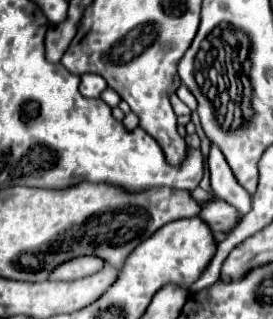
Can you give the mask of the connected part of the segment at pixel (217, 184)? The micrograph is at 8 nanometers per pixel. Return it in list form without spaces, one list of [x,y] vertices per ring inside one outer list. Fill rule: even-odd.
[[[210,143],[210,153],[208,153],[208,171],[210,171],[210,181],[212,181],[212,191],[218,199],[230,203],[236,207],[242,215],[250,211],[252,197],[250,193],[236,181],[230,165],[226,163],[226,157],[222,155],[220,147],[216,143]]]

